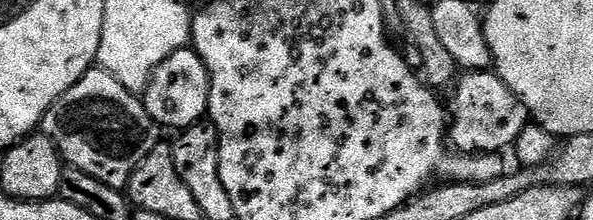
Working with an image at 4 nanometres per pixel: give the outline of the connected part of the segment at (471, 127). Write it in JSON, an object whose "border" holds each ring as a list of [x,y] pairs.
{"border":[[[468,71],[456,81],[454,90],[451,106],[449,102],[449,140],[460,153],[500,153],[510,149],[530,125],[524,102],[494,71]]]}

